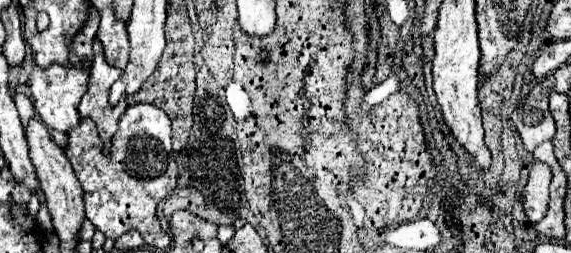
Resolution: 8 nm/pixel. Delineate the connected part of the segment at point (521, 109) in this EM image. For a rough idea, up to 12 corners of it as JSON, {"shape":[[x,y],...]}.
{"shape":[[553,77],[535,85],[511,113],[527,151],[553,139],[547,97]]}

